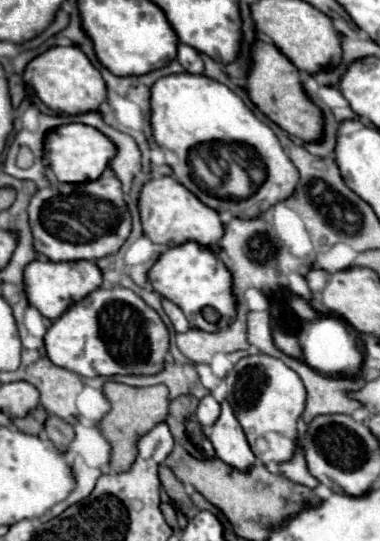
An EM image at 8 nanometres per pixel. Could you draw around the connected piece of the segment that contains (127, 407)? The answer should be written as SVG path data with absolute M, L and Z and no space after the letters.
M106 382L104 394L112 404L112 410L108 412L108 416L104 416L100 420L100 430L112 444L110 466L114 472L128 472L130 464L134 464L134 456L138 454L136 444L138 444L140 436L150 432L150 428L154 428L154 424L164 422L168 416L168 402L170 402L168 388L162 384L150 386L150 388L134 388L134 386L126 386L120 382Z

